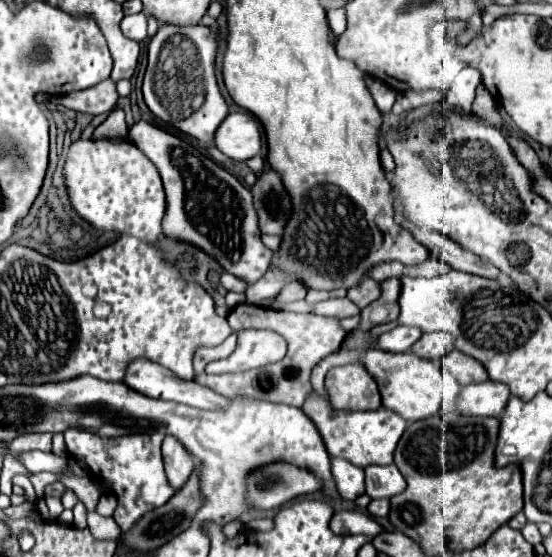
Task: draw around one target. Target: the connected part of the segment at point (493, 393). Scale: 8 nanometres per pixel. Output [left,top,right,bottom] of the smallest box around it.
[455,380,509,418]

